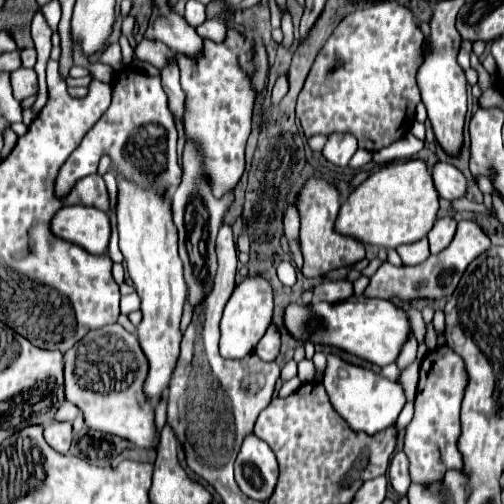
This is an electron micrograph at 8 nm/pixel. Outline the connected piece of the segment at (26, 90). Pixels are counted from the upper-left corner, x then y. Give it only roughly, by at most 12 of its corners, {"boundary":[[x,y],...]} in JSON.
{"boundary":[[18,68],[10,74],[18,102],[38,92],[36,72]]}

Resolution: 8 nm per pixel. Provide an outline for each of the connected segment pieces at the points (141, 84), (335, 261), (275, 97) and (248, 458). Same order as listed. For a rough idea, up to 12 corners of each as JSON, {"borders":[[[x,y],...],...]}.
{"borders":[[[116,74],[110,108],[56,176],[62,200],[102,154],[138,186],[180,184],[160,76]],[[308,178],[300,214],[302,274],[318,278],[364,258],[362,242],[334,230],[340,190]],[[286,74],[276,80],[270,104],[278,106],[288,92]],[[246,434],[234,464],[240,490],[266,502],[278,478],[276,456]]]}

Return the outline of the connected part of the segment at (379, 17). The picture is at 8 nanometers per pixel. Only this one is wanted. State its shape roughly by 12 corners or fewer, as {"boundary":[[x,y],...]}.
{"boundary":[[382,2],[348,14],[296,103],[306,138],[378,152],[420,102],[422,32]]}

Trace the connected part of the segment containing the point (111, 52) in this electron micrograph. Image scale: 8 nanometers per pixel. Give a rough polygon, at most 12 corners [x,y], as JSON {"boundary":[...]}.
{"boundary":[[119,43],[108,45],[99,60],[114,71],[126,69]]}

